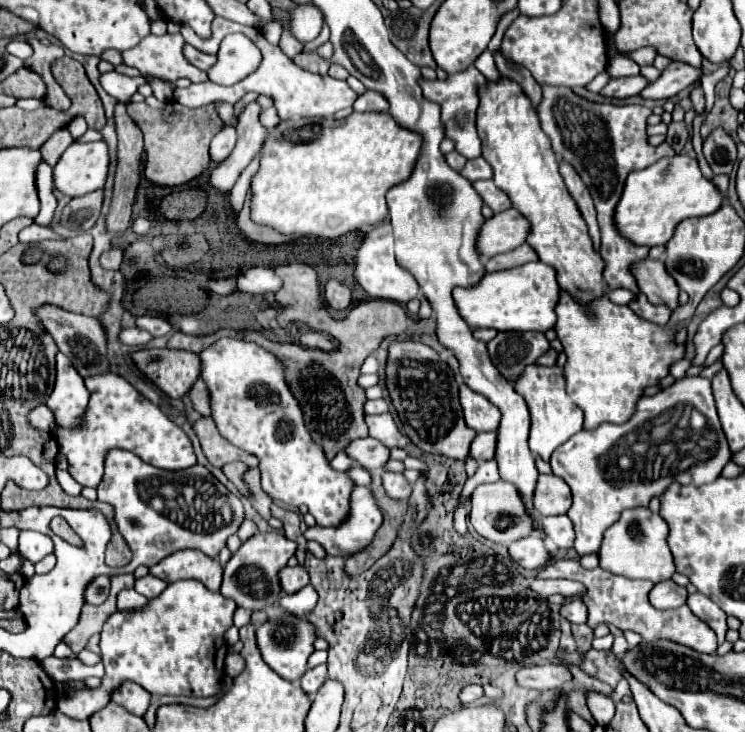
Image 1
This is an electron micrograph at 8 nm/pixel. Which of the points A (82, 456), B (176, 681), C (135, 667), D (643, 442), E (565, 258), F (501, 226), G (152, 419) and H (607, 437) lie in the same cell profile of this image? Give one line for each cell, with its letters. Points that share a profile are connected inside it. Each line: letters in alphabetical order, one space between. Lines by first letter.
A G
B C
D H
E
F

